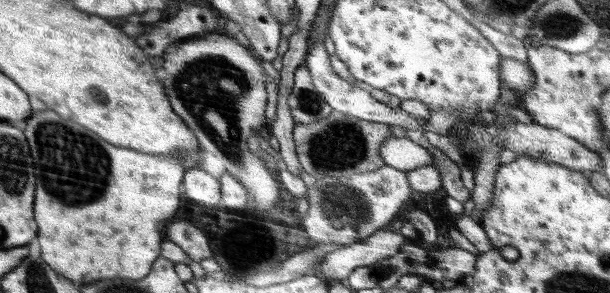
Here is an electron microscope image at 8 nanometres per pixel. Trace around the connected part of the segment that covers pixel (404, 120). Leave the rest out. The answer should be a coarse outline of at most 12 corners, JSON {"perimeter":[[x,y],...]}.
{"perimeter":[[324,41],[304,66],[332,110],[421,131],[427,120],[384,105],[333,71]]}

